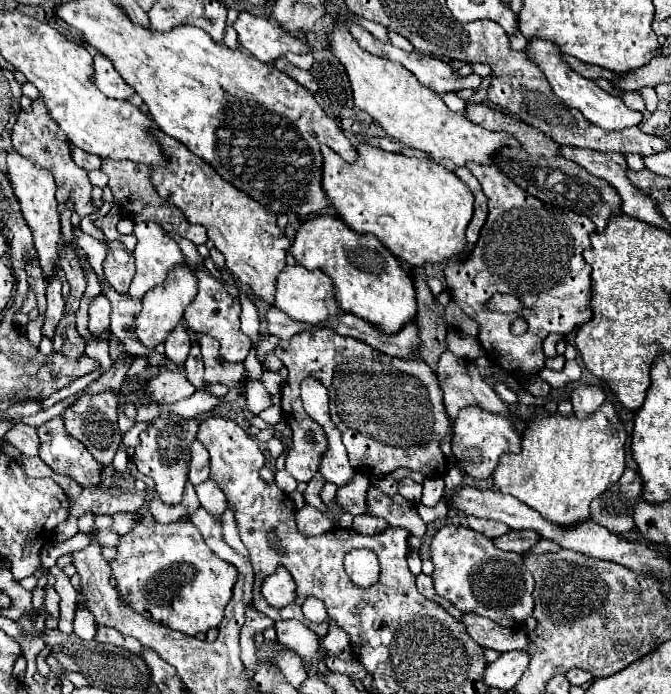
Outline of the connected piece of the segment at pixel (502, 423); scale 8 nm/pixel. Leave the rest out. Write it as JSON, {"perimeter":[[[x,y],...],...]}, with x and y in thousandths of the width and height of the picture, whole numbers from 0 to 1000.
{"perimeter":[[[696,585],[696,591],[684,594],[684,602],[675,608],[675,622],[675,657],[681,660],[690,680],[711,692],[720,692],[735,683],[750,651],[770,654],[776,648],[776,628],[770,625],[765,608],[750,597],[726,597],[726,591],[714,591],[711,585]]]}

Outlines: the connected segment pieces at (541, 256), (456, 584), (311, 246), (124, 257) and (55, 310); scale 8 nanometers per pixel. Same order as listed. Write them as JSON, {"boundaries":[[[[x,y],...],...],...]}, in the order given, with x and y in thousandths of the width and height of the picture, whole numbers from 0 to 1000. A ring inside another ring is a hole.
{"boundaries":[[[[702,233],[696,242],[714,259],[735,303],[729,303],[726,320],[699,369],[666,378],[666,418],[681,441],[714,464],[714,493],[738,527],[756,536],[797,539],[812,527],[809,490],[815,481],[848,481],[881,461],[881,383],[866,363],[878,354],[878,337],[887,331],[887,323],[872,308],[851,308],[851,303],[821,297],[785,280],[762,256],[744,251],[738,239],[708,239]],[[738,421],[770,427],[779,444],[759,452],[723,447],[720,435]],[[770,455],[779,455],[788,470],[788,478],[776,484],[762,481],[759,473]]],[[[675,755],[660,758],[642,778],[642,807],[648,813],[648,824],[642,833],[645,833],[651,856],[666,862],[669,867],[675,867],[687,882],[708,882],[714,888],[732,890],[735,896],[741,896],[744,902],[753,902],[753,905],[773,902],[794,885],[794,873],[797,873],[794,833],[791,833],[791,824],[779,816],[776,801],[768,795],[744,793],[738,787],[738,781],[732,775],[720,772],[717,767],[708,767],[708,764],[690,761],[690,758],[675,758]]],[[[469,311],[452,320],[440,337],[434,366],[446,383],[484,392],[496,409],[502,435],[514,450],[523,450],[547,464],[562,467],[577,481],[595,478],[621,450],[618,415],[595,375],[553,337],[532,337],[508,314]]],[[[180,346],[162,349],[162,363],[159,363],[159,372],[154,375],[154,389],[159,395],[162,409],[174,421],[189,421],[195,401],[201,395],[198,363],[189,360]]],[[[88,386],[82,392],[82,398],[76,398],[76,403],[70,403],[70,458],[64,467],[64,481],[79,487],[82,470],[91,461],[91,452],[97,450],[97,432],[91,427],[91,401],[88,401]]]]}

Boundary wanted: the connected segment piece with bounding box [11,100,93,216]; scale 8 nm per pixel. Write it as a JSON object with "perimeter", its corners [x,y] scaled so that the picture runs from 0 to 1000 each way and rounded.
{"perimeter":[[[52,144],[40,159],[31,159],[25,164],[25,176],[19,182],[19,210],[28,222],[34,222],[37,228],[43,228],[46,233],[52,233],[52,239],[58,242],[70,242],[85,262],[85,288],[97,291],[97,288],[109,288],[112,303],[118,311],[127,311],[133,305],[139,305],[139,300],[133,297],[136,288],[136,262],[130,256],[130,248],[124,242],[115,242],[115,236],[106,228],[103,210],[100,210],[100,196],[94,193],[94,187],[70,167],[70,156],[64,150],[64,144]]]}

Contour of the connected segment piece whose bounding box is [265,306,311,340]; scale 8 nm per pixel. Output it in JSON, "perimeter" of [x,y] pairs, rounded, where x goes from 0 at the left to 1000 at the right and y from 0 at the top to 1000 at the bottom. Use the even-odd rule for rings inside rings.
{"perimeter":[[[407,441],[398,447],[395,461],[398,461],[398,476],[401,476],[401,481],[410,481],[410,484],[416,484],[416,487],[422,487],[422,490],[431,490],[431,487],[434,487],[437,481],[443,481],[446,476],[461,476],[461,473],[463,473],[463,470],[455,467],[455,464],[434,461],[428,452],[422,452],[419,447],[413,447],[413,444],[407,444]]]}

